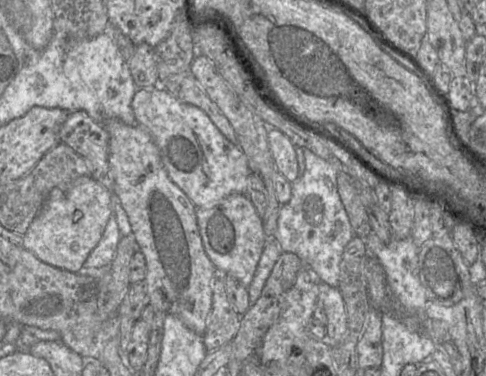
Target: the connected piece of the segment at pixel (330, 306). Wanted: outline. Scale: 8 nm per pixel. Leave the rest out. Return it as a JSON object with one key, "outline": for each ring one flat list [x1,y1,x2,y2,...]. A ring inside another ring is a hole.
{"outline":[[318,281,318,299,323,306,328,322,326,342,330,347,341,343,347,331,347,311,339,288]]}

